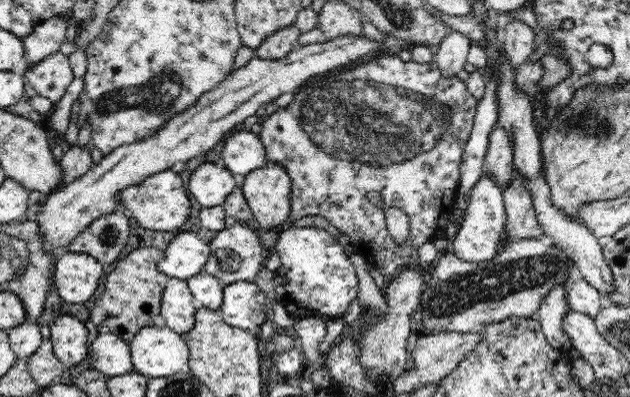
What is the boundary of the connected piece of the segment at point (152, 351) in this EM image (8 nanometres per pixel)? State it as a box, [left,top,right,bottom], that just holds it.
[129,324,190,378]

